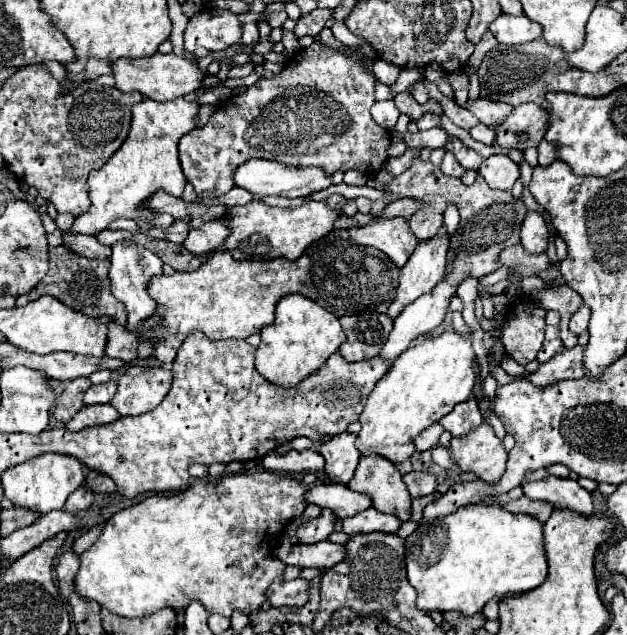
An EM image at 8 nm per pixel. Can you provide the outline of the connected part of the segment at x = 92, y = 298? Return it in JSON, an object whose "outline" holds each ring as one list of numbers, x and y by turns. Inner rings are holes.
{"outline":[[57,246,49,252,49,272,45,278,29,290,29,294,23,294,17,298,17,306,25,306,27,302,33,302,45,294,57,298,65,306,85,314,85,316,111,316,115,318,114,322,125,326,125,308,117,298,111,294,111,278,109,278,109,258,105,260,87,260,83,256,77,256,65,246]]}

